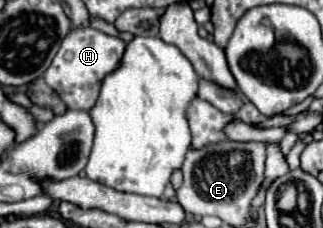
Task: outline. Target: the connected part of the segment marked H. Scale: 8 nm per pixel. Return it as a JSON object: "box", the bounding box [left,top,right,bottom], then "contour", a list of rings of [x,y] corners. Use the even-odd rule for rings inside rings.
{"box":[43,28,125,110],"contour":[[[75,28],[63,40],[53,64],[45,70],[43,80],[57,92],[57,96],[71,110],[91,110],[97,102],[101,80],[121,66],[121,54],[125,52],[125,42],[117,36],[103,34],[95,28]]]}

